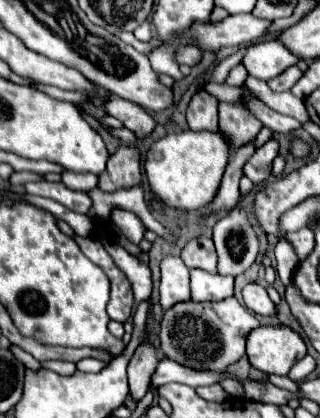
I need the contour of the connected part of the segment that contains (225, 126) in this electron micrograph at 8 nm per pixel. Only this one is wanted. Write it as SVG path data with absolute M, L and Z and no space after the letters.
M219 102L219 130L233 148L253 140L261 128L261 120L243 102Z

